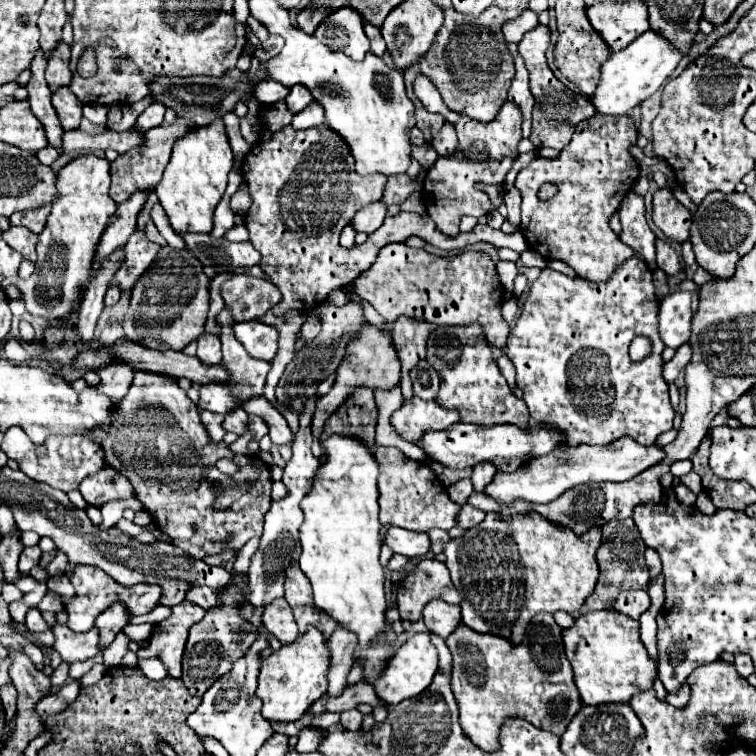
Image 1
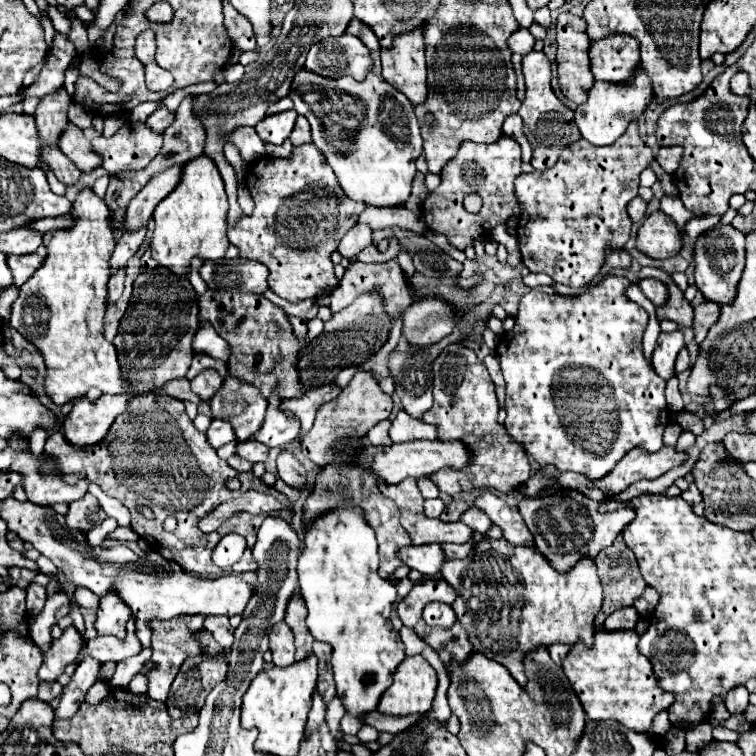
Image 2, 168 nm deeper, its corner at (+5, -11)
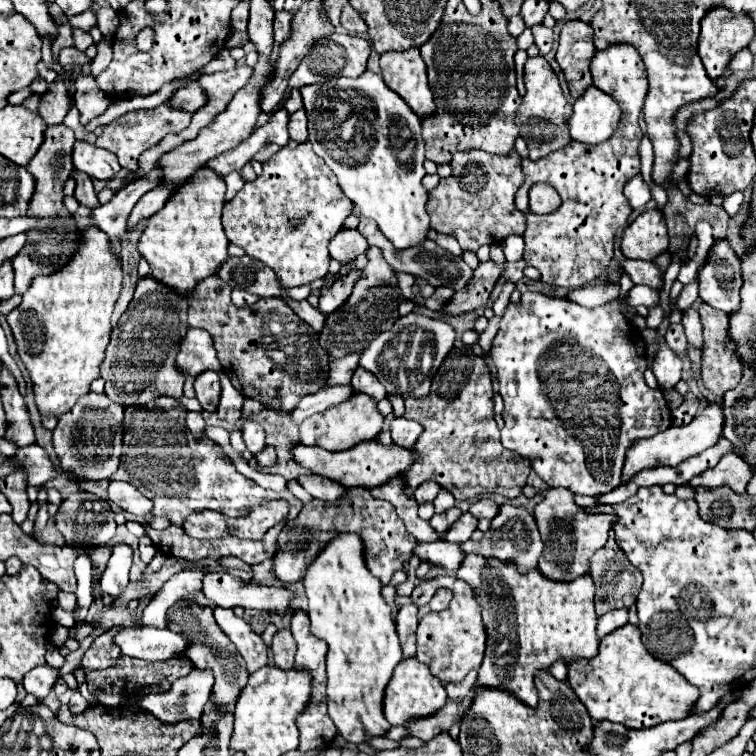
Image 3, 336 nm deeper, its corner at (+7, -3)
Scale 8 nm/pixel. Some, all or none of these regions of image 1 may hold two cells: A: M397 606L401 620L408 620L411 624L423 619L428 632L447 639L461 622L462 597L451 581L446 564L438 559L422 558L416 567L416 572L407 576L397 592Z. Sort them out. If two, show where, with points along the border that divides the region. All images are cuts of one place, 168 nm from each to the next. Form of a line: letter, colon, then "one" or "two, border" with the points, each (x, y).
A: two, border (458, 606), (446, 603), (441, 599), (433, 599), (421, 610), (420, 615), (422, 617)

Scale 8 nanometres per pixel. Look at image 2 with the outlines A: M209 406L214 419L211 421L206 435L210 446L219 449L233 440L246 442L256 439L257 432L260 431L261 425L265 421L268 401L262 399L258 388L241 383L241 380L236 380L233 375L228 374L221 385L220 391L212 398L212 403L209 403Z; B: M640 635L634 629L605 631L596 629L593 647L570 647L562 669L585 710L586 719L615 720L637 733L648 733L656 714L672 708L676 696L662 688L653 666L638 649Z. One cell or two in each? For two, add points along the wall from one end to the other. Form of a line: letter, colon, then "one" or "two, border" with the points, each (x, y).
A: two, border (214, 418), (225, 419), (230, 424), (236, 439)
B: one

